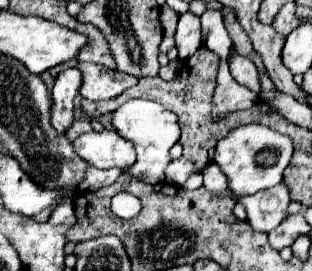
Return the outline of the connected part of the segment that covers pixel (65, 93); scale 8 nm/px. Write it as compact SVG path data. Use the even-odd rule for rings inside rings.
M75 67L63 71L55 81L51 91L51 125L57 133L67 133L73 123L73 99L79 93L79 85L81 75Z

